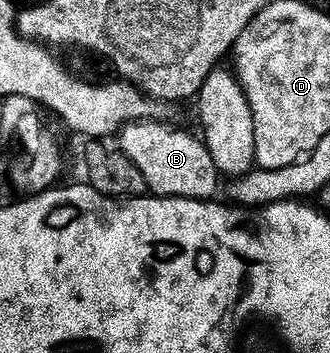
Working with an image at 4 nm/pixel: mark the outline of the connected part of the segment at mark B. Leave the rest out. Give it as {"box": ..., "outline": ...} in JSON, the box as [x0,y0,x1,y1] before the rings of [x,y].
{"box":[117,121,220,201],"outline":[[[163,121],[128,123],[117,136],[117,146],[144,173],[149,194],[164,199],[201,199],[210,201],[219,194],[220,176],[212,153],[197,134],[189,135],[178,127],[169,127]]]}

